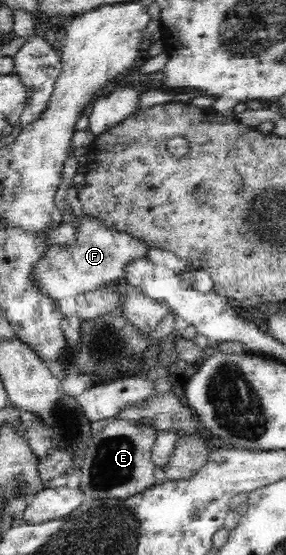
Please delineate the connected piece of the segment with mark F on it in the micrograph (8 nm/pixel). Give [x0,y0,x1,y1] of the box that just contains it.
[34,216,147,298]

